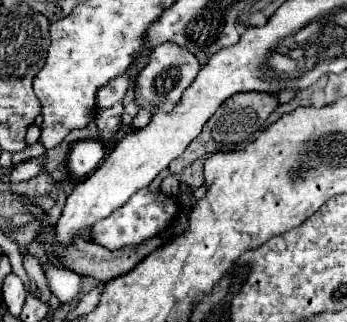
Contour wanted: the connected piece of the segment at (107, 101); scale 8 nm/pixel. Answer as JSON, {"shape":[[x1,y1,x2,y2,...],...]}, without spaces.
{"shape":[[124,72,124,74,116,76,116,80,110,80,104,88,100,88,100,92,96,94,96,106,110,108,110,106,122,102,122,98,126,96,128,90,130,90,130,76]]}

